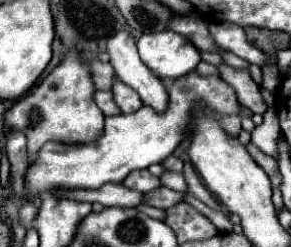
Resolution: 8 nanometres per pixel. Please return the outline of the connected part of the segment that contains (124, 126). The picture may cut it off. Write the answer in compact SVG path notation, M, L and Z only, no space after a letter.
M198 73L184 75L170 81L170 107L166 113L156 115L154 109L142 107L138 113L106 117L102 135L92 143L68 145L58 141L48 141L30 163L24 177L24 195L26 199L38 199L54 195L56 191L70 189L98 189L104 183L122 183L132 171L146 169L152 163L162 163L182 141L188 119L194 109L210 107L220 115L220 107L230 107L230 113L240 113L240 103L234 97L234 89L226 85L220 77L200 77Z

